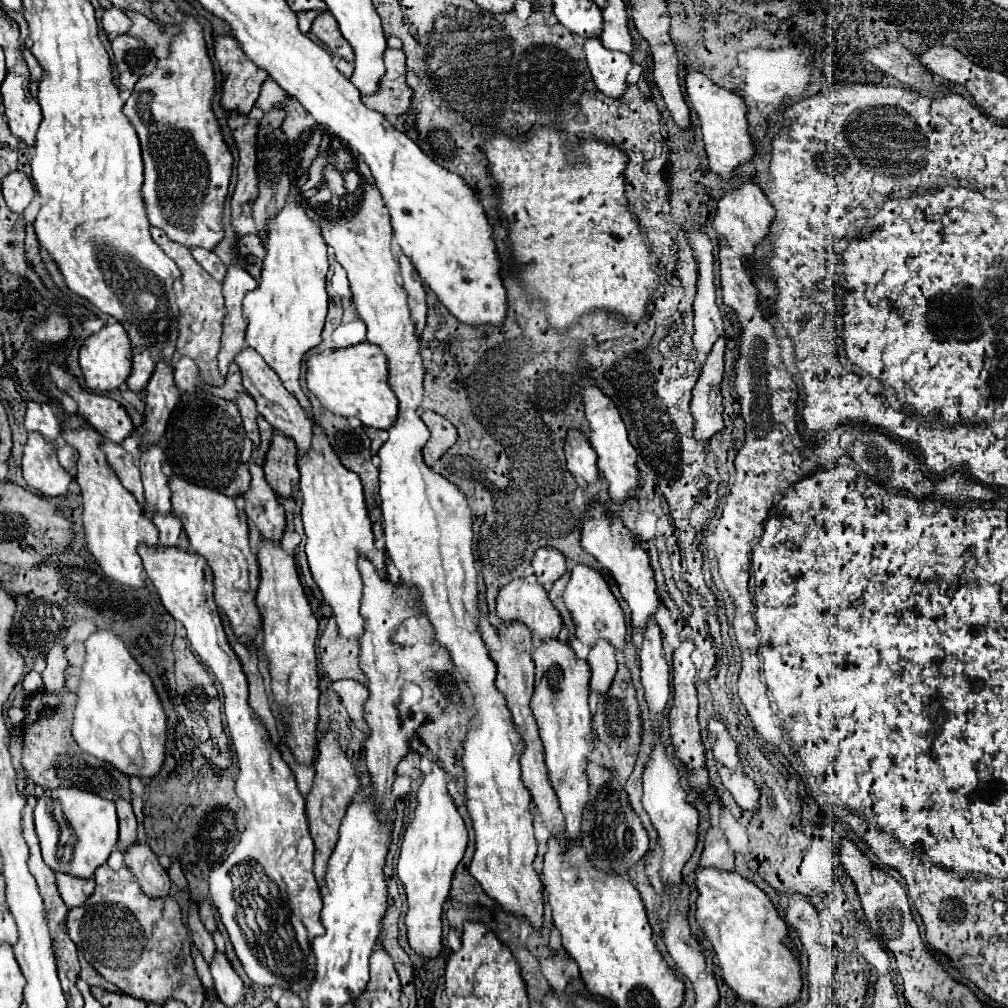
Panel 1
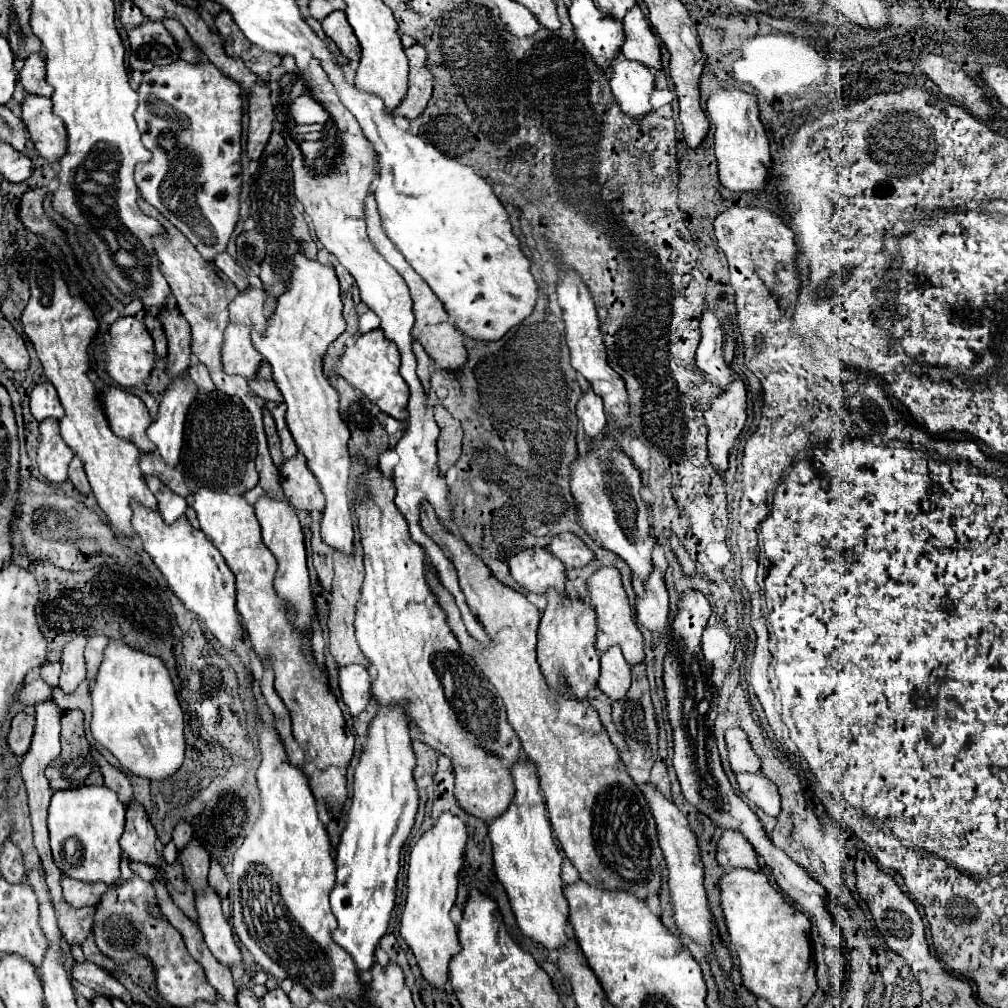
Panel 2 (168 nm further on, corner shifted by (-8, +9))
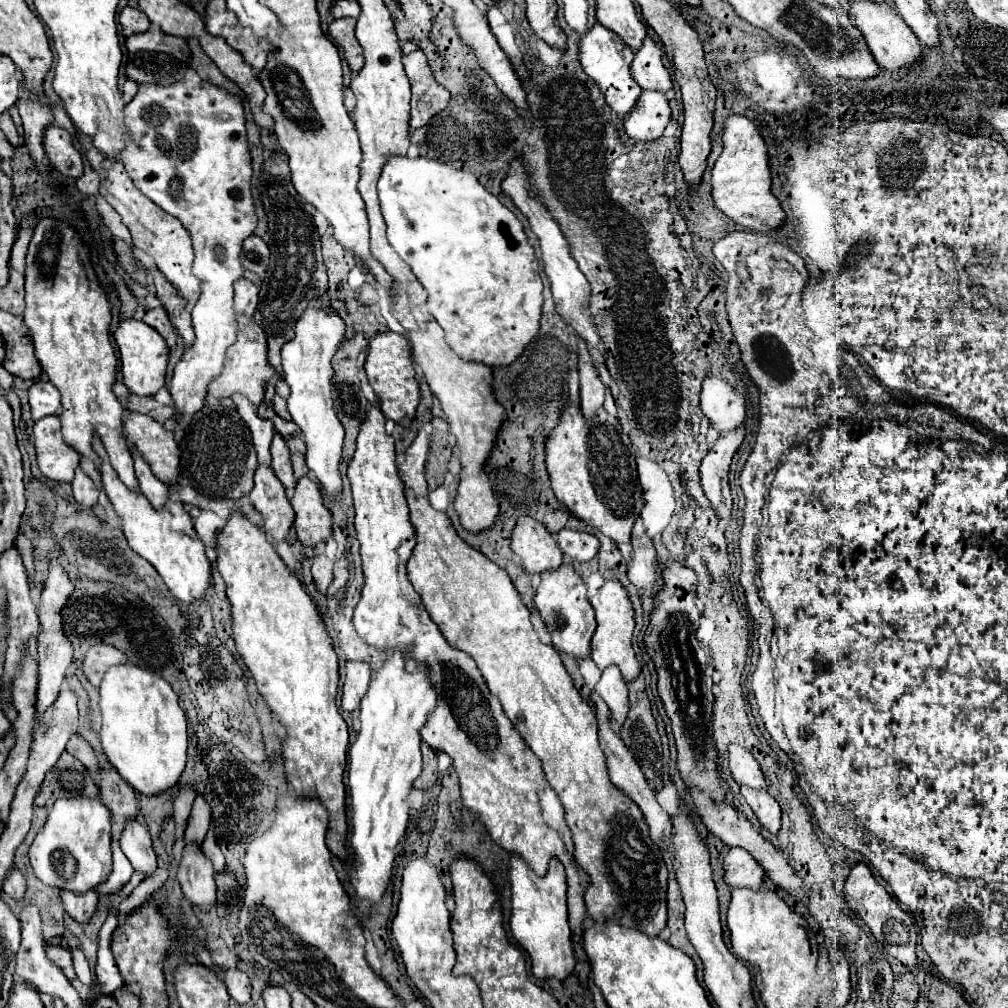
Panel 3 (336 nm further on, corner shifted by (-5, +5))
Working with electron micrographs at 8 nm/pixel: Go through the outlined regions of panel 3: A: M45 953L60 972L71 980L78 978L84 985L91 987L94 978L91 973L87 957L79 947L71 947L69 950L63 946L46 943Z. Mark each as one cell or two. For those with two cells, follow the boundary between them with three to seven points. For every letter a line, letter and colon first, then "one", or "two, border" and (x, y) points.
A: two, border (69, 949), (72, 963), (76, 977)

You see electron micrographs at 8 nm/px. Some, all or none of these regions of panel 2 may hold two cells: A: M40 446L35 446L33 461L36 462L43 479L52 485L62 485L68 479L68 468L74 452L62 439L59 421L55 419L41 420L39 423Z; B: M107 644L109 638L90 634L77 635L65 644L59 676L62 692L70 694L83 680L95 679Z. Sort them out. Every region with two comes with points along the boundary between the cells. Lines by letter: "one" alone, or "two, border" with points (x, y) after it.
A: one
B: two, border (90, 635), (82, 651), (88, 677)

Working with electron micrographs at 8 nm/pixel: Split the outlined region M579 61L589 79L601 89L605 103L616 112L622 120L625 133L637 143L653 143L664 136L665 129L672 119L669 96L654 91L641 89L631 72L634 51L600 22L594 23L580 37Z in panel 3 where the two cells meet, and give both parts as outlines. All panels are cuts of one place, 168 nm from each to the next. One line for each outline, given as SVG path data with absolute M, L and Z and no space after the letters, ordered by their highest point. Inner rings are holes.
M600 22L594 23L582 37L580 37L580 53L579 61L589 79L601 89L601 93L605 98L605 103L616 112L617 117L622 121L628 119L636 107L640 99L643 89L635 79L631 72L631 64L634 60L634 51Z
M642 91L628 119L622 121L625 133L637 143L653 143L664 136L672 119L669 96L654 91Z

